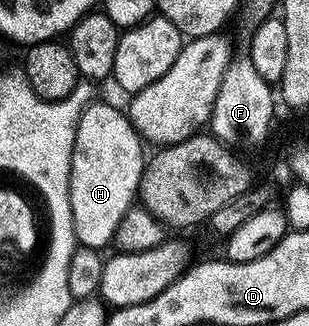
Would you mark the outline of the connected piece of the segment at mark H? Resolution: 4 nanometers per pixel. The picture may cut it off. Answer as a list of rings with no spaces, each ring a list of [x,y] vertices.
[[[99,102],[85,110],[76,129],[76,151],[72,157],[72,215],[79,245],[104,252],[107,246],[111,247],[115,243],[118,224],[122,224],[126,212],[137,205],[140,182],[146,167],[146,146],[127,113],[120,111],[119,114],[114,107]]]

